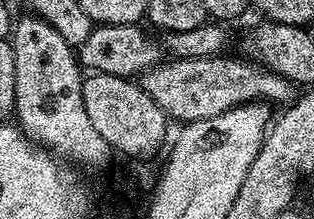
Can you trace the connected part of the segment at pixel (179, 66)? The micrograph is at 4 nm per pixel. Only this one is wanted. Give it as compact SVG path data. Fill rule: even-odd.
M230 54L187 60L174 58L169 61L171 64L163 62L143 72L140 83L152 102L156 102L160 110L164 110L166 117L171 121L180 120L183 125L215 117L239 104L265 101L274 106L286 106L295 99L296 85L293 80L284 78L265 66L241 59L233 60Z

